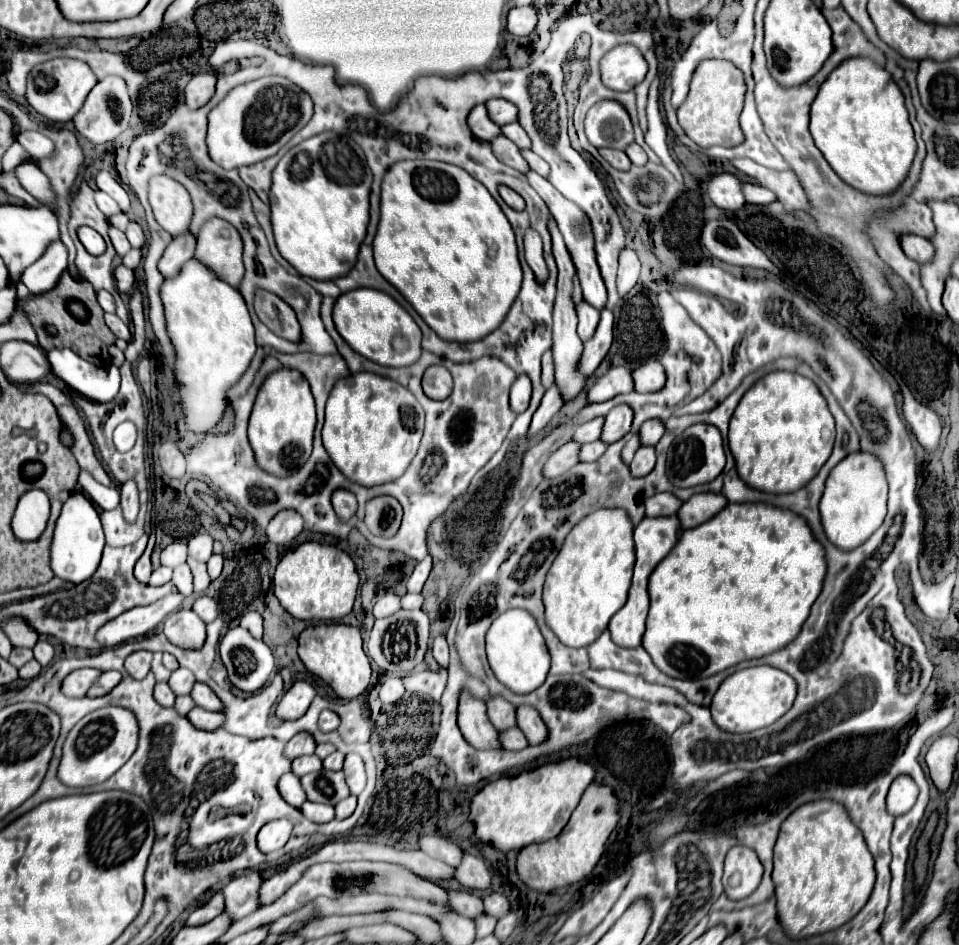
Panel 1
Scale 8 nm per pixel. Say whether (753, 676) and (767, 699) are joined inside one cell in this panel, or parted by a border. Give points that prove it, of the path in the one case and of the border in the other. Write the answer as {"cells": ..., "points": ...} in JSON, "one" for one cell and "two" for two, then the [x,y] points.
{"cells":"one","points":[[761,687]]}

